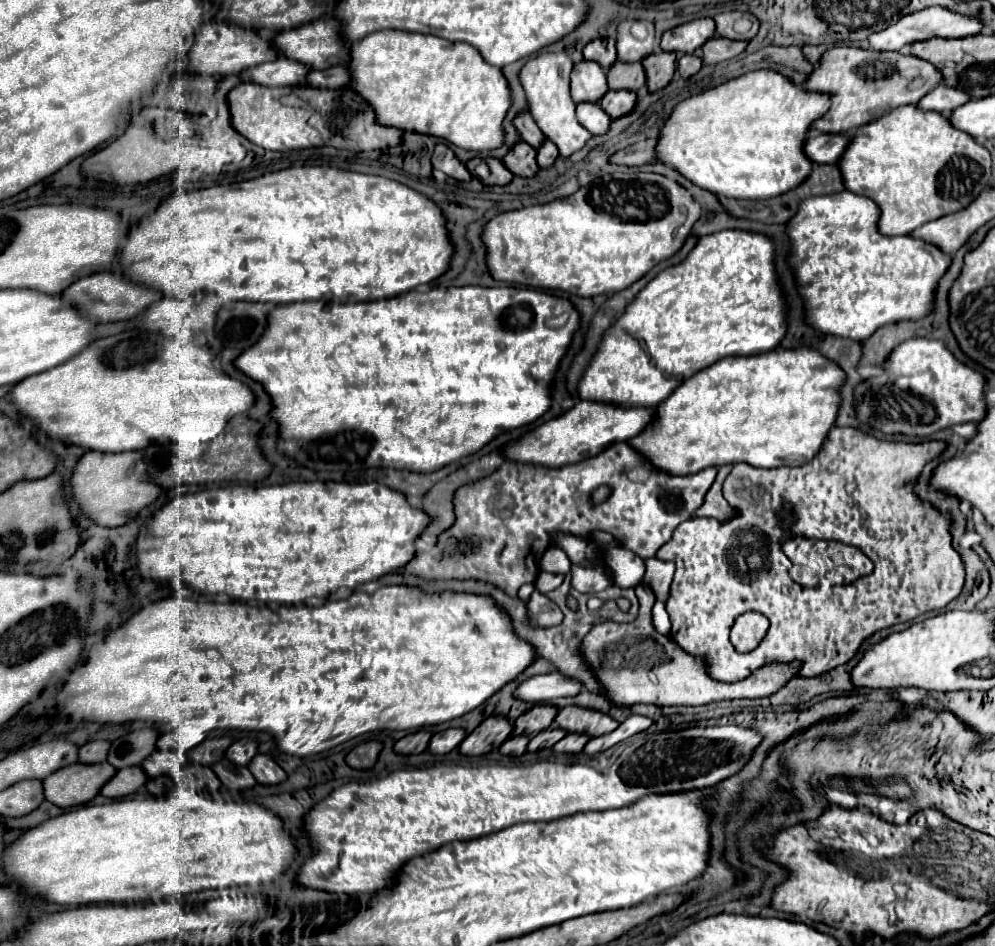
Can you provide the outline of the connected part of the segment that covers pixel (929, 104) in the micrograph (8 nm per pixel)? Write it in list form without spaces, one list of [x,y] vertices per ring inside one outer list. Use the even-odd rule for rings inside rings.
[[[939,85],[939,87],[931,89],[931,91],[919,101],[919,107],[921,107],[921,109],[939,111],[939,113],[951,113],[955,107],[965,105],[969,99],[971,99],[971,97],[965,95],[963,91],[957,91],[957,89],[953,89],[953,87]]]

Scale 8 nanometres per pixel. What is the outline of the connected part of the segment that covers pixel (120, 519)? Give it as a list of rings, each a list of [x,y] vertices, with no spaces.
[[[87,451],[75,467],[71,487],[73,487],[73,497],[81,505],[81,509],[97,525],[105,525],[105,527],[125,525],[127,523],[125,519],[135,517],[141,509],[151,505],[161,495],[161,489],[157,485],[149,485],[145,481],[145,463],[141,473],[139,451],[127,451],[127,453]]]

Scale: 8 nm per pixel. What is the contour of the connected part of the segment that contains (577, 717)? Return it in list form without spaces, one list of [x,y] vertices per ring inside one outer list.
[[[563,707],[557,713],[555,723],[565,729],[567,733],[585,733],[589,737],[599,737],[609,731],[613,731],[619,723],[611,719],[609,715],[595,711],[595,709],[585,709],[585,707]]]

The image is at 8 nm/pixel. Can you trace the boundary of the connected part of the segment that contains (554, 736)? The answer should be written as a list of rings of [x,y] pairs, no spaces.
[[[549,727],[541,733],[537,733],[531,741],[529,741],[529,751],[537,751],[537,749],[545,749],[545,747],[553,747],[559,739],[563,739],[565,731],[561,731],[559,727]]]

